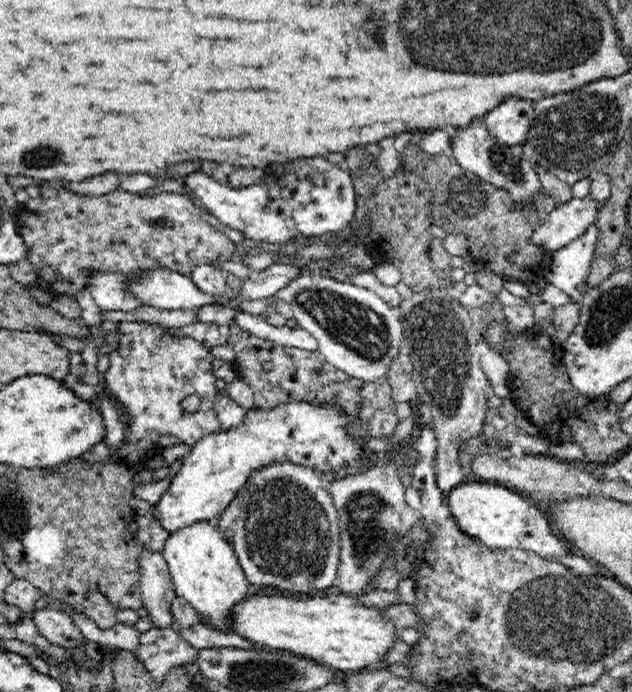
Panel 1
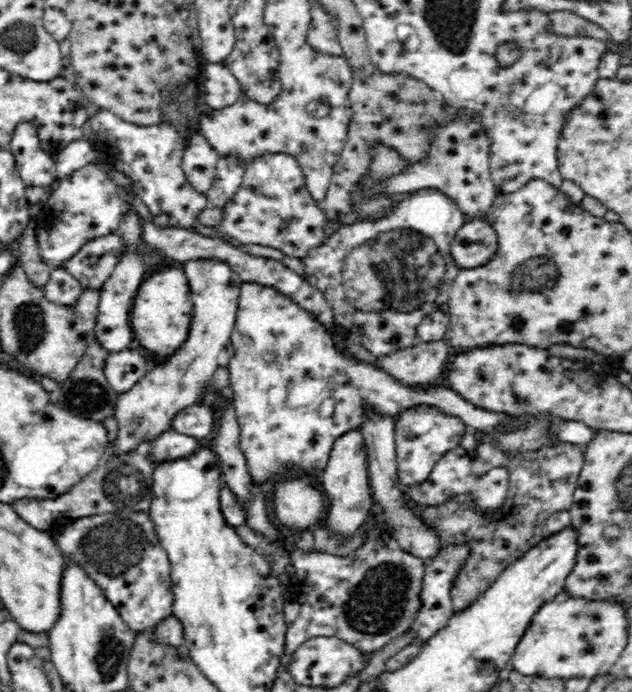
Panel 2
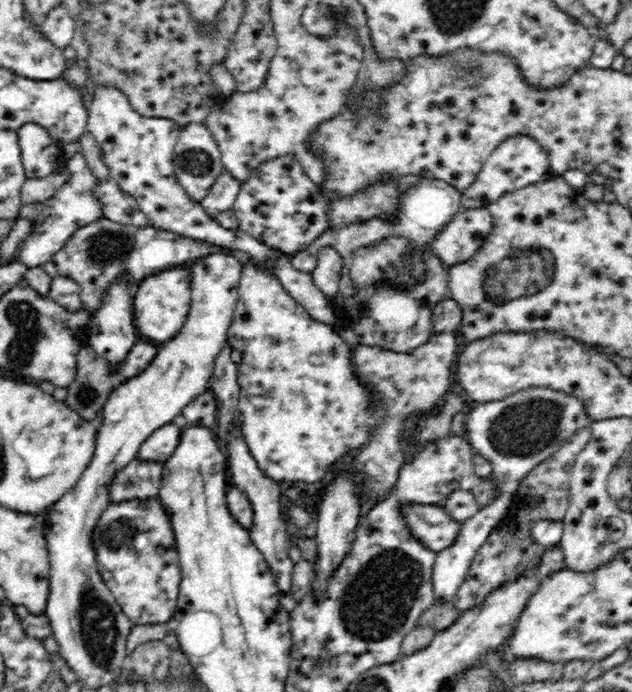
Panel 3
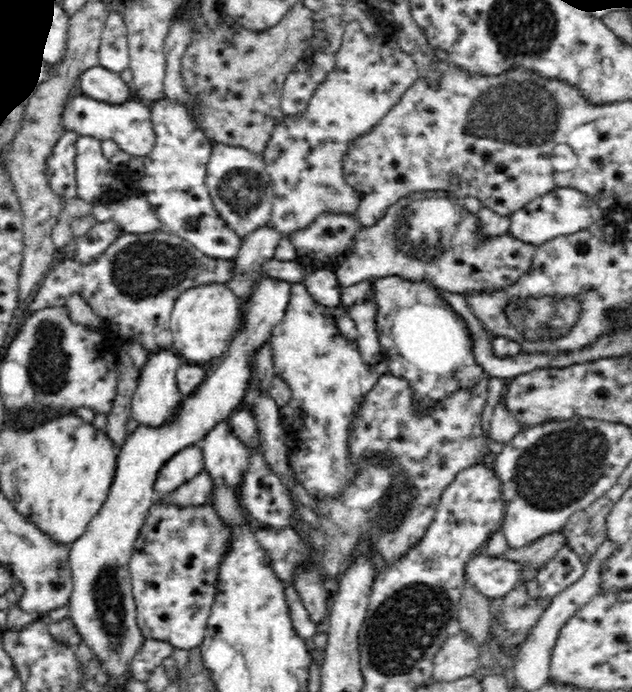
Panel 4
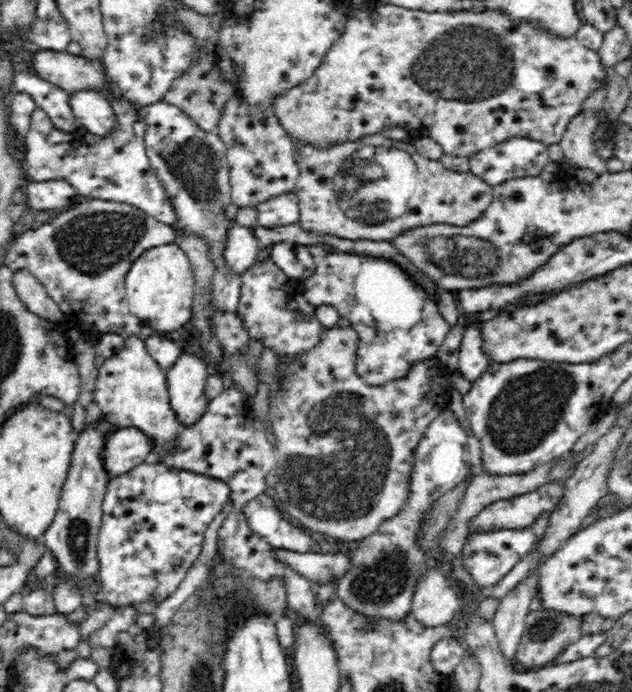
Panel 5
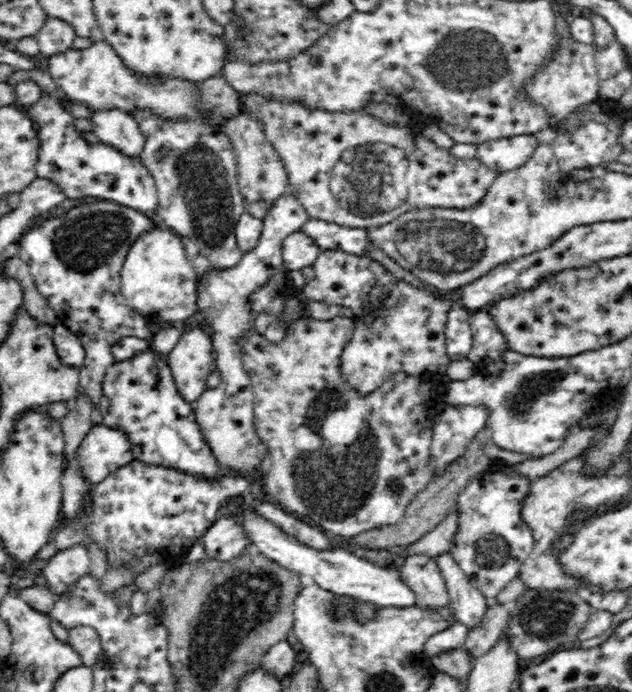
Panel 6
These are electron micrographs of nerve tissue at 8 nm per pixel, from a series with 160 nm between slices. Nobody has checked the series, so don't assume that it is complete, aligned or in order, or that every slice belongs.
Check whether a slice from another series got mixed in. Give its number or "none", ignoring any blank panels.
1

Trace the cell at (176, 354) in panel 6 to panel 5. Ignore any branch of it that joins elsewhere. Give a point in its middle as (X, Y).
(188, 380)

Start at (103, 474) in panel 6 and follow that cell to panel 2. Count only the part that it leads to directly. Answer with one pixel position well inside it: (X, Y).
(170, 446)

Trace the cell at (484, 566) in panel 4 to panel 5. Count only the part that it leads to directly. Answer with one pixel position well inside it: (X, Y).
(519, 512)

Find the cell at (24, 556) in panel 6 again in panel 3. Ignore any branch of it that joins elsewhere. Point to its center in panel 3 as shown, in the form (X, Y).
(12, 443)

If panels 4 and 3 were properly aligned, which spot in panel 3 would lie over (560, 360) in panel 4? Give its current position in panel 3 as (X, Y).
(520, 313)

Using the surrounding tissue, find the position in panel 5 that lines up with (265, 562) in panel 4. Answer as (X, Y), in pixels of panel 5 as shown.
(237, 531)

